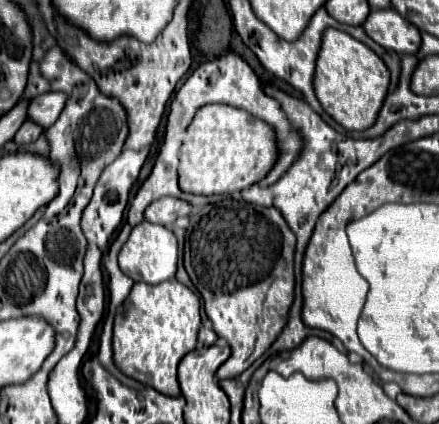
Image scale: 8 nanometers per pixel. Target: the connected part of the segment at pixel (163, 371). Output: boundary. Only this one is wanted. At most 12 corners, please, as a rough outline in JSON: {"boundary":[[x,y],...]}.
{"boundary":[[135,283],[113,323],[113,361],[177,397],[199,295]]}

